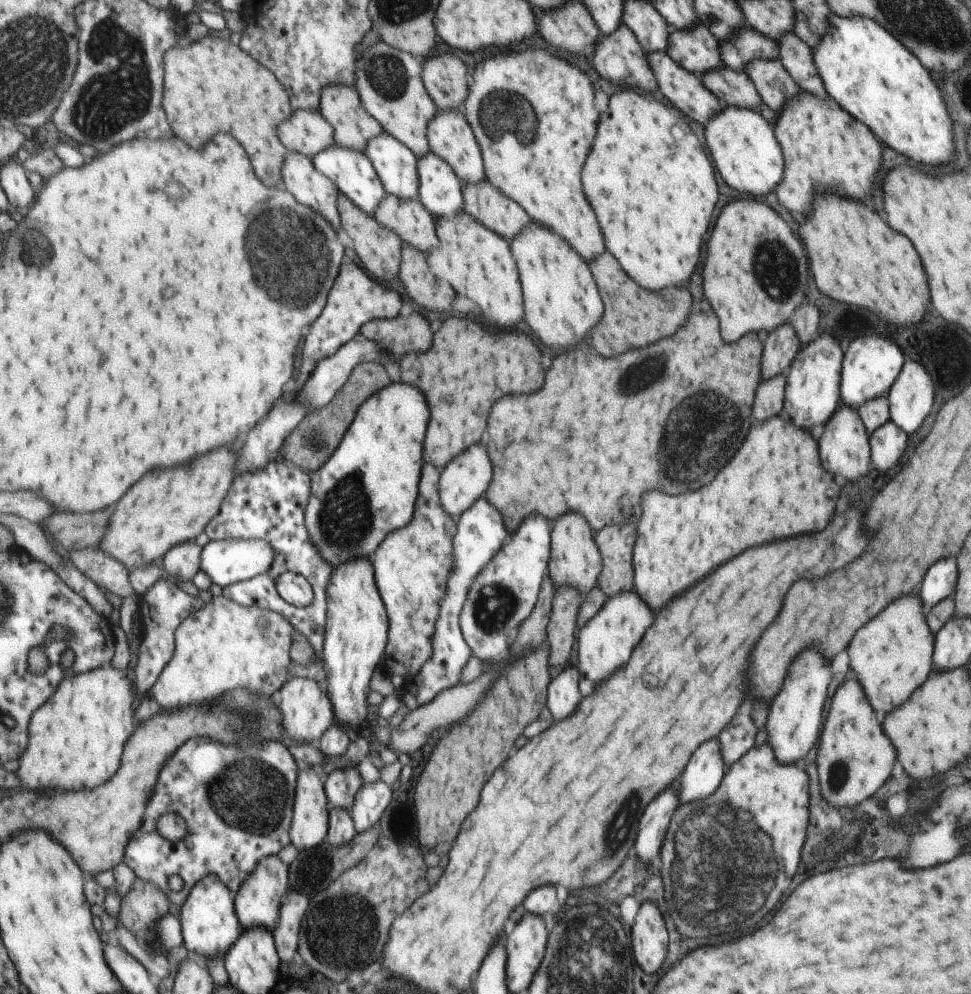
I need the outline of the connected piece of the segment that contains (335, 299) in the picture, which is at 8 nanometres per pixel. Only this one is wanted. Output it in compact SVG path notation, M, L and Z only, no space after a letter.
M348 260L346 264L343 264L342 272L338 275L336 284L331 290L326 308L311 326L311 332L308 333L301 354L300 374L294 386L303 388L318 365L345 347L368 322L376 319L395 319L399 306L401 306L401 300L393 290L387 290L381 286L381 283L375 284L373 280L365 276L365 272L361 272L361 268L357 268L351 260Z

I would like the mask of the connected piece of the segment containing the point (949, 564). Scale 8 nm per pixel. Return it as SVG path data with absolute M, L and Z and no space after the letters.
M939 560L939 564L935 564L931 572L927 572L927 580L923 580L923 588L919 588L917 592L923 608L927 610L952 596L955 584L955 560Z

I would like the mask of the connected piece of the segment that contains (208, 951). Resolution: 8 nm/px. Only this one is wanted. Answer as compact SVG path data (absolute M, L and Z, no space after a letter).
M206 877L197 884L180 913L183 946L190 955L194 955L204 963L207 963L209 959L225 960L243 932L236 914L234 900L235 895L218 880L218 877Z

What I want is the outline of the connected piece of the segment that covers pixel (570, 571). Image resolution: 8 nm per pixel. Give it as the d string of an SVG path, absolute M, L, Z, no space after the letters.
M579 514L561 516L553 524L555 524L555 532L551 532L550 576L547 579L555 590L560 587L570 587L580 596L586 597L602 572L602 556L593 544L591 530Z

